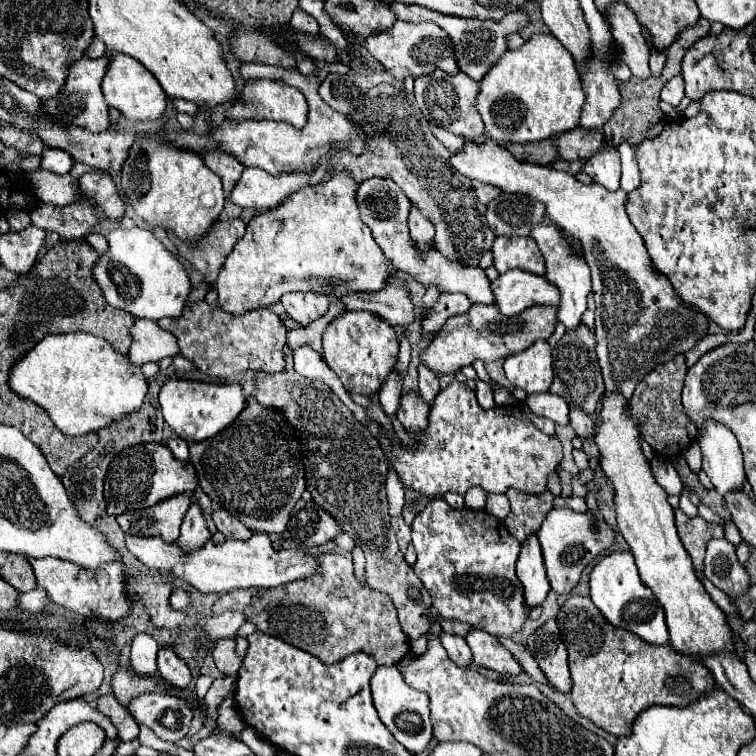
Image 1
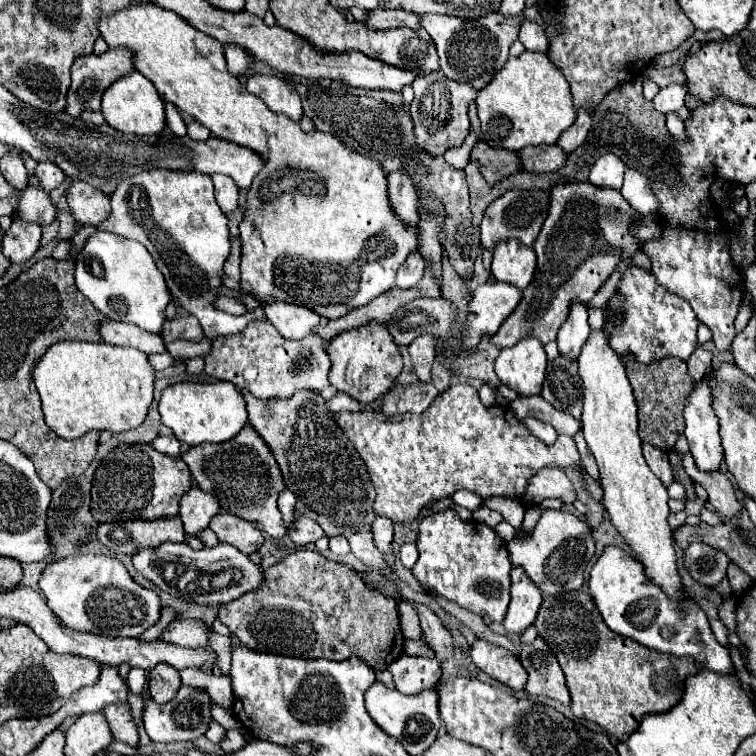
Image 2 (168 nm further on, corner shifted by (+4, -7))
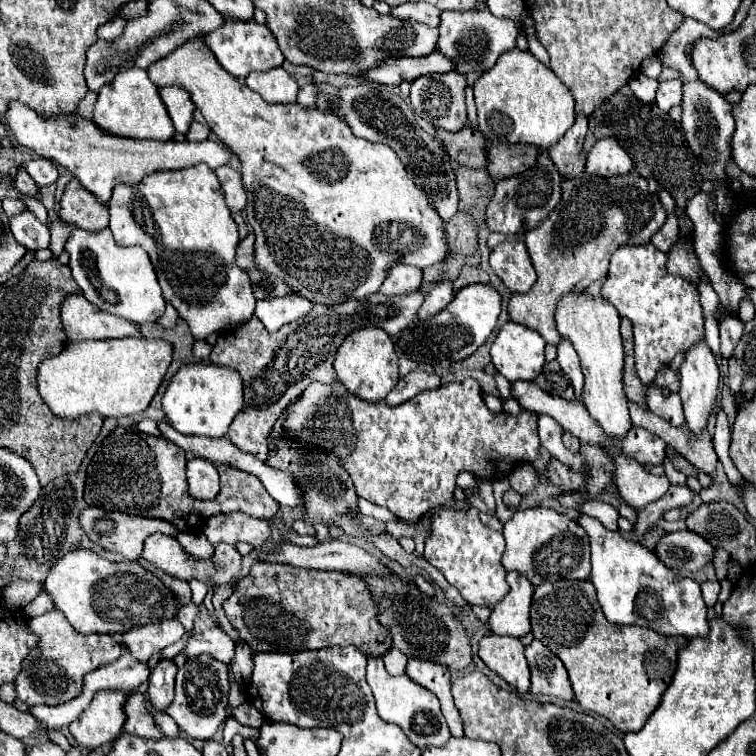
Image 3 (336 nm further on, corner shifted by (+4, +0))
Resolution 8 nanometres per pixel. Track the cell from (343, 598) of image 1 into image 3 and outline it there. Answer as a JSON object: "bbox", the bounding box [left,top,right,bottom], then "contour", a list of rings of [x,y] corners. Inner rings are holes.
{"bbox":[222,561,392,657],"contour":[[[258,561],[222,607],[232,627],[254,651],[294,653],[354,645],[368,657],[382,657],[392,649],[392,635],[378,621],[378,605],[368,585],[338,571]]]}

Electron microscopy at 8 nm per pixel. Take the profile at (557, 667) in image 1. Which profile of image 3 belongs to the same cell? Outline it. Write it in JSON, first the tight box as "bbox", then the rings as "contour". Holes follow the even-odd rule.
{"bbox":[526,639,574,701],"contour":[[[538,639],[526,647],[526,659],[530,665],[530,693],[534,695],[552,695],[566,701],[574,699],[566,667],[562,661]]]}

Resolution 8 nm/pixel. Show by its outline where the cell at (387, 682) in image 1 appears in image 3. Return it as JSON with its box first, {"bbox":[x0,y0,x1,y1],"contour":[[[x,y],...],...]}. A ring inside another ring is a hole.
{"bbox":[366,657,450,747],"contour":[[[368,657],[368,675],[366,681],[374,693],[376,699],[376,709],[382,721],[386,723],[394,723],[398,727],[402,727],[402,731],[408,735],[408,739],[418,747],[430,747],[430,745],[444,745],[450,737],[446,719],[440,711],[440,701],[434,693],[430,693],[428,689],[424,689],[422,685],[410,681],[406,675],[400,677],[392,677],[386,673],[384,663],[380,657]]]}

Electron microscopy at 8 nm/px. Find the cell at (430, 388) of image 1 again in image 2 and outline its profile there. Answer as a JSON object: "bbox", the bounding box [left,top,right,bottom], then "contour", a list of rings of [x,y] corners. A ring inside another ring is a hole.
{"bbox":[410,334,436,382],"contour":[[[422,334],[418,336],[410,346],[410,358],[412,358],[412,364],[414,364],[414,370],[418,374],[418,378],[422,382],[430,382],[430,368],[432,368],[432,362],[436,358],[436,336],[430,336],[430,334]]]}

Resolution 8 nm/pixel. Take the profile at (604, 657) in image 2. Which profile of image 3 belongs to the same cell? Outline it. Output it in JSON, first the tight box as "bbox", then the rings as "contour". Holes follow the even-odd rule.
{"bbox":[530,581,688,733],"contour":[[[590,581],[538,585],[532,597],[530,623],[534,637],[562,659],[580,707],[610,719],[622,733],[644,727],[672,683],[680,649],[688,645],[686,637],[666,637],[636,625],[612,625],[606,621]]]}

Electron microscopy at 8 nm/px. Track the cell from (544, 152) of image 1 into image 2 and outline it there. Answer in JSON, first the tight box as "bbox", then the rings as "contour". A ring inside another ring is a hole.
{"bbox":[470,142,520,184],"contour":[[[478,142],[472,152],[470,160],[476,160],[480,164],[480,174],[488,184],[496,184],[504,180],[510,174],[516,174],[520,170],[518,156],[510,150],[492,148],[486,142]]]}

